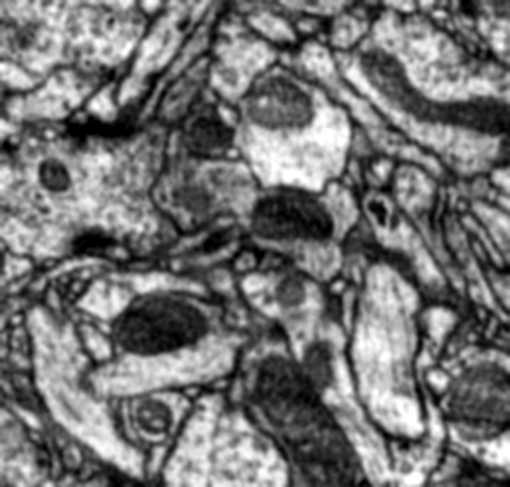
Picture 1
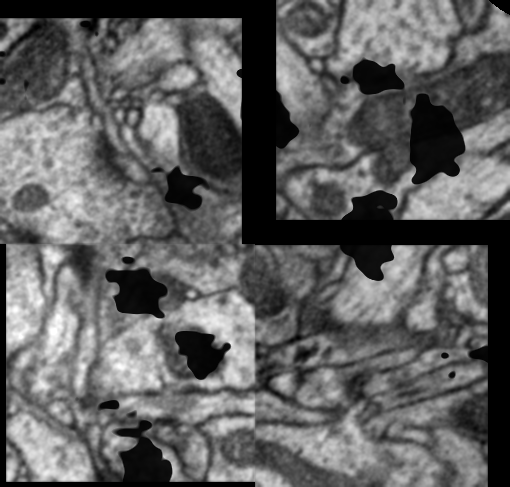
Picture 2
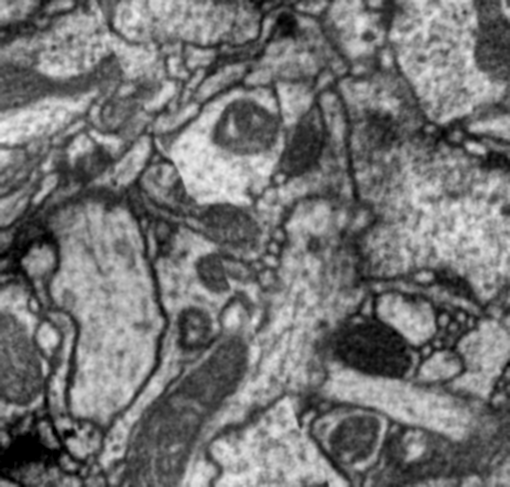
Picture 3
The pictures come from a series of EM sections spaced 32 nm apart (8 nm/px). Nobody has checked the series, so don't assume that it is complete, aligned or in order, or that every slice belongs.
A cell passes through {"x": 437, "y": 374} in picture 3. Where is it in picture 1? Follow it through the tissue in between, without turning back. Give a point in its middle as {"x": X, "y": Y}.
{"x": 99, "y": 348}

